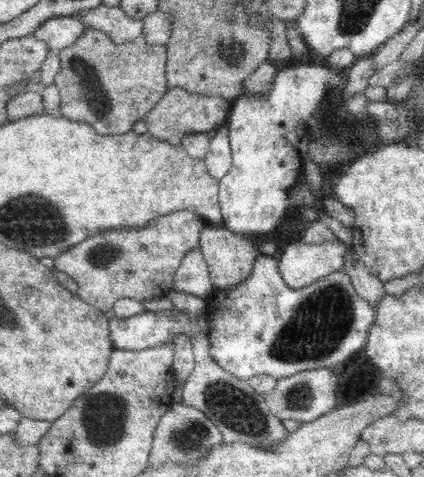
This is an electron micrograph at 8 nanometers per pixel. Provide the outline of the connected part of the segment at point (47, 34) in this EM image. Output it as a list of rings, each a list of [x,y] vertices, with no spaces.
[[[53,17],[35,29],[33,35],[49,45],[50,50],[60,51],[75,44],[89,25],[77,17]]]

